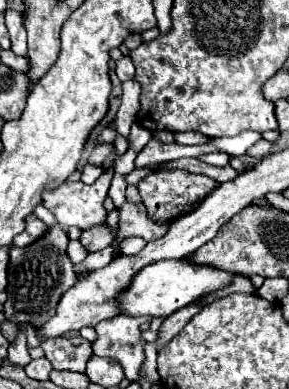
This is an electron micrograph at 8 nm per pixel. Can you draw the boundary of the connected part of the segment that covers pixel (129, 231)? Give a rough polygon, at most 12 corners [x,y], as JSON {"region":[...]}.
{"region":[[125,200],[119,206],[119,232],[113,240],[113,258],[121,256],[119,244],[139,236],[159,240],[171,222],[149,218],[143,202]]}

